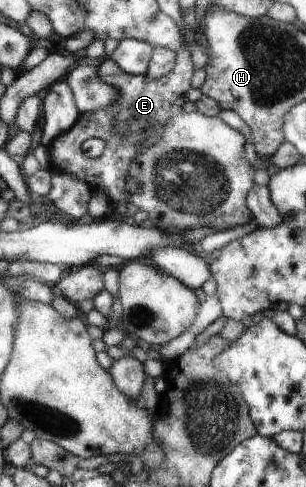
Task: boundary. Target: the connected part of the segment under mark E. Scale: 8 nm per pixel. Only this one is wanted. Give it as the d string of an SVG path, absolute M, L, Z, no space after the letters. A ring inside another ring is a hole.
M182 34L184 39L184 47L176 54L175 67L164 77L160 77L157 81L148 80L145 76L135 76L134 74L125 73L121 70L121 67L117 65L112 59L104 59L99 63L98 73L100 73L100 79L106 81L106 85L112 85L118 93L122 91L121 101L114 101L108 109L104 111L94 111L94 113L86 113L86 115L80 115L78 117L78 123L68 131L64 131L62 135L58 135L58 138L54 139L49 148L50 163L53 169L62 169L64 173L70 173L72 177L88 183L90 187L100 189L100 191L106 191L110 201L114 203L126 203L130 201L130 194L126 193L125 180L129 176L129 166L133 164L134 159L146 149L146 145L152 145L158 141L158 137L162 135L160 131L164 129L166 121L174 115L178 115L182 111L182 105L186 103L186 93L190 89L190 79L192 79L192 48L186 41L185 35ZM98 138L102 139L106 144L104 153L96 159L88 158L84 155L81 146L87 139Z

